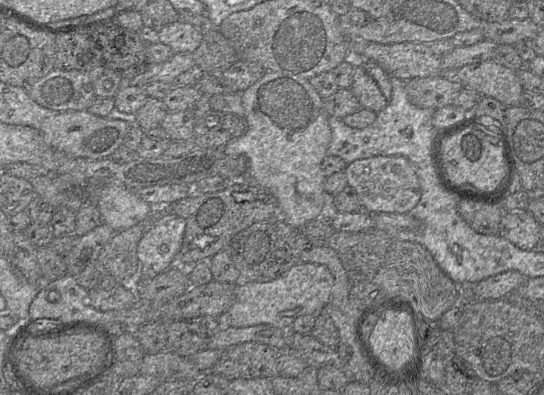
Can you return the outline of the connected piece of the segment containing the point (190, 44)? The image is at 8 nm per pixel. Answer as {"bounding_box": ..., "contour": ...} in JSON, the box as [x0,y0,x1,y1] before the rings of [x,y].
{"bounding_box":[158,18,202,53],"contour":[[[182,18],[158,32],[159,42],[169,46],[175,53],[193,53],[201,44],[202,33]]]}

